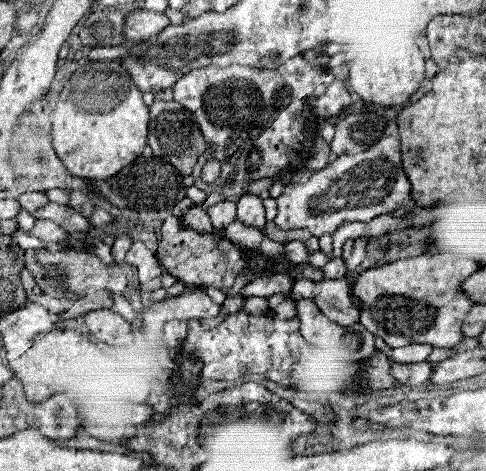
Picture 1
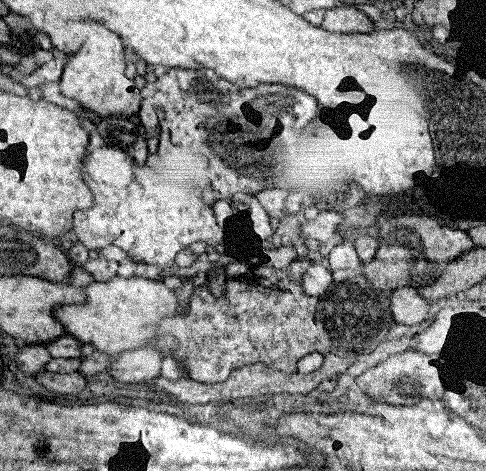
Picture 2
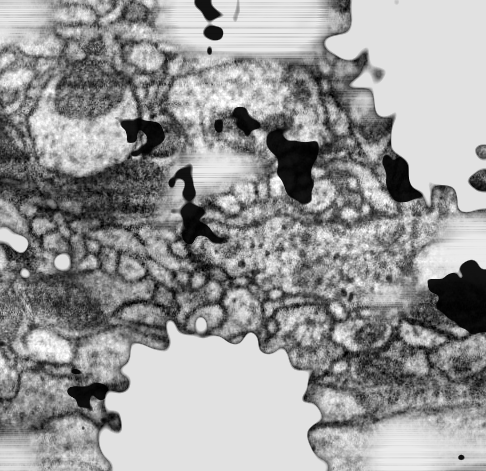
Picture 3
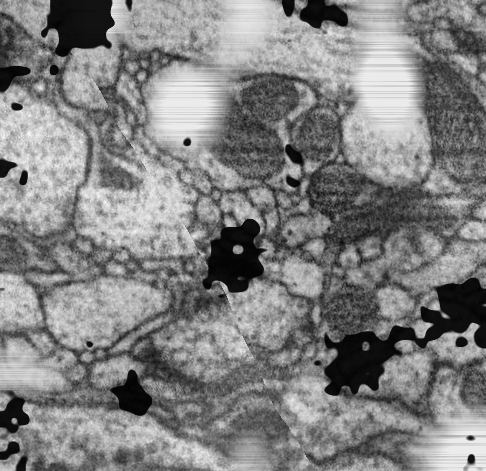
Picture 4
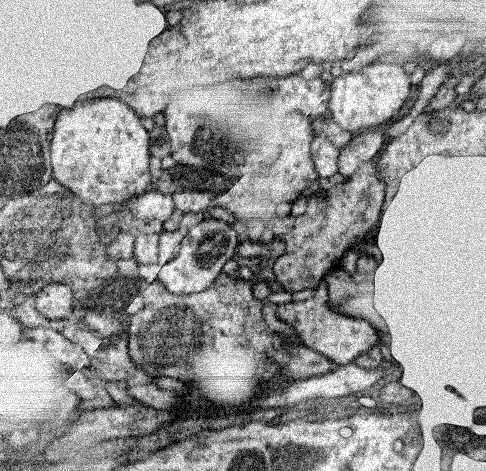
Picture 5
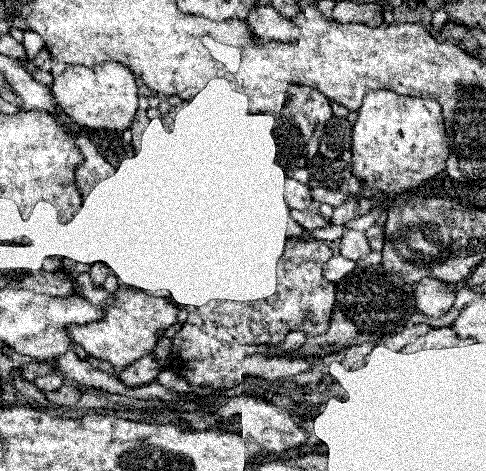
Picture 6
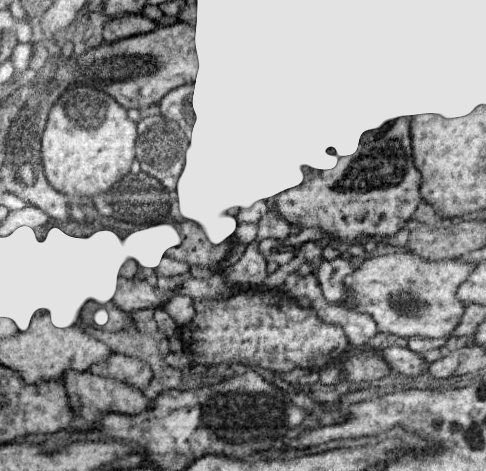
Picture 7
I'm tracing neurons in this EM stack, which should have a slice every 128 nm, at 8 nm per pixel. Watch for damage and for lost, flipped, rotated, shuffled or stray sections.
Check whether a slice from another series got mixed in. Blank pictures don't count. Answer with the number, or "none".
none

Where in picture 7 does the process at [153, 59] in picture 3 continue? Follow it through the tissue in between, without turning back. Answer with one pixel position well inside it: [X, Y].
[128, 26]

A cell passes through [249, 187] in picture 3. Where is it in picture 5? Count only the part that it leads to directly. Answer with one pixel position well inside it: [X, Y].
[192, 201]

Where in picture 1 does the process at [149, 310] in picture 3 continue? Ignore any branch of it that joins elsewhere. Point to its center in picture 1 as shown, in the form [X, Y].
[103, 325]

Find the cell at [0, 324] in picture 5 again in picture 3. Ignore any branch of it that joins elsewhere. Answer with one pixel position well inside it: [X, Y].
[115, 355]

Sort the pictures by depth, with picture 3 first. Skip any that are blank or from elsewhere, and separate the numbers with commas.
3, 1, 7, 4, 2, 6, 5

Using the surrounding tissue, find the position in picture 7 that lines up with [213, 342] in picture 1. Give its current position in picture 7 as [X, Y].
[226, 330]

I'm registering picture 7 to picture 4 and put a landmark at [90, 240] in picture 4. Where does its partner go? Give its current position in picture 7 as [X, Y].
[403, 228]

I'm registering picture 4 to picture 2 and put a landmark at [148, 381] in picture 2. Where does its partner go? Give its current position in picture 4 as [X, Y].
[147, 383]

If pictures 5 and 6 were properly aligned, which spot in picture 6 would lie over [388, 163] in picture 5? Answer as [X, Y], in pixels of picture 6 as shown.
[82, 169]

